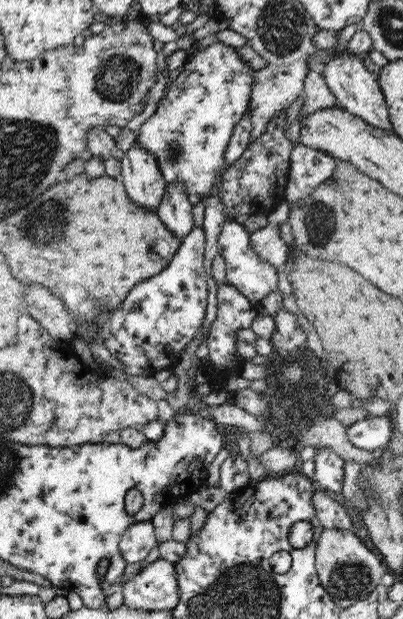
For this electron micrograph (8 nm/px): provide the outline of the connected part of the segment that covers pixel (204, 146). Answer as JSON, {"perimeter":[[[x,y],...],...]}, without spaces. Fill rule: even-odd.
{"perimeter":[[[218,41],[210,44],[204,49],[195,51],[194,54],[187,53],[187,57],[188,58],[184,62],[181,73],[178,74],[174,81],[171,81],[169,90],[165,91],[164,99],[160,100],[157,110],[141,125],[140,129],[137,131],[138,137],[136,137],[135,142],[138,142],[138,146],[142,146],[146,152],[152,152],[152,154],[156,156],[160,172],[162,173],[164,180],[167,182],[167,185],[174,183],[174,181],[182,181],[185,184],[188,196],[198,194],[203,198],[206,195],[210,195],[210,189],[212,189],[219,182],[218,171],[224,167],[224,152],[226,151],[227,143],[232,137],[236,123],[242,119],[242,115],[244,115],[246,109],[248,109],[249,101],[252,95],[252,83],[254,83],[255,71],[254,68],[248,66],[248,64],[246,64],[246,62],[238,56],[238,50],[236,50],[236,47],[231,47]]]}

